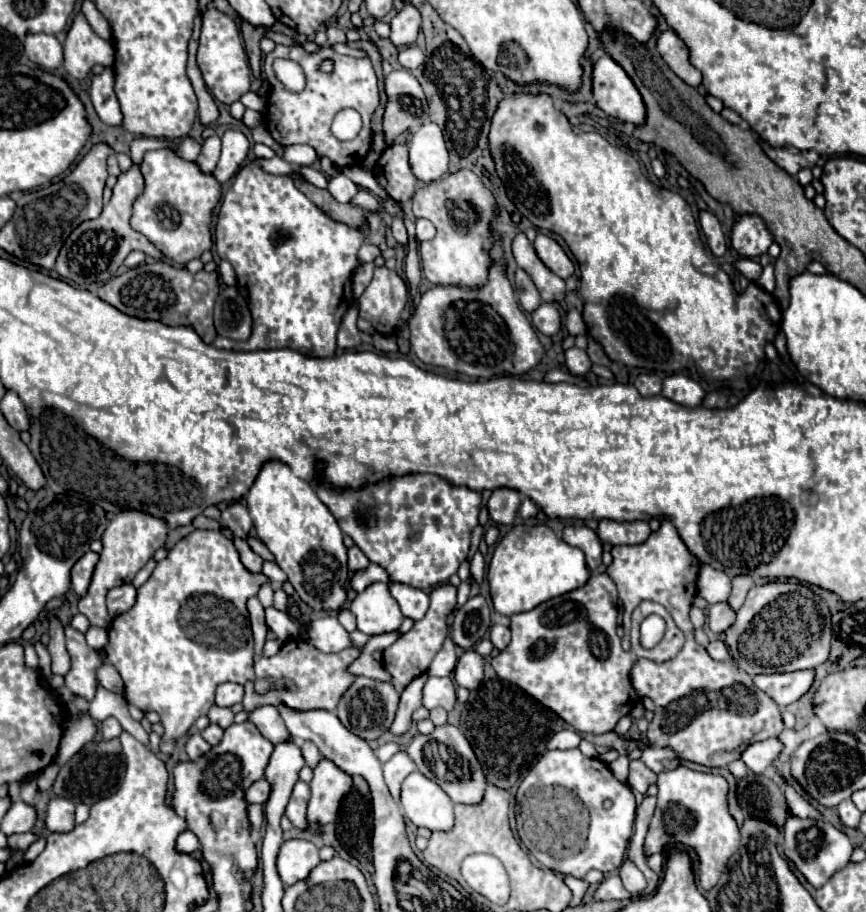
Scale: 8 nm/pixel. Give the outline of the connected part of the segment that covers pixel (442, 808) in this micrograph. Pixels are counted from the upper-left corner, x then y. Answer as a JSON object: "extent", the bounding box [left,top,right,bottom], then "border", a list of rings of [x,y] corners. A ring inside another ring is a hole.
{"extent":[400,771,454,831],"border":[[[418,771],[404,779],[400,807],[416,827],[448,831],[454,825],[454,803],[440,785]]]}

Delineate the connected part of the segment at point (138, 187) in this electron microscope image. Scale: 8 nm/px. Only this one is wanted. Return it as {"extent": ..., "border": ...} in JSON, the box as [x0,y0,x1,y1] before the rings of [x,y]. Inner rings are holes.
{"extent":[56,165,164,287],"border":[[[134,165],[128,173],[118,177],[118,183],[114,185],[112,199],[108,205],[104,205],[102,215],[98,219],[84,221],[66,239],[66,243],[58,255],[58,261],[56,261],[56,271],[58,271],[60,279],[64,279],[66,283],[72,283],[74,287],[82,287],[82,285],[88,287],[92,283],[106,283],[122,267],[126,255],[134,249],[140,249],[154,259],[164,257],[154,245],[150,245],[146,241],[144,235],[134,231],[128,223],[130,215],[132,215],[132,203],[142,193],[142,189],[144,189],[144,179],[142,179],[138,165]]]}

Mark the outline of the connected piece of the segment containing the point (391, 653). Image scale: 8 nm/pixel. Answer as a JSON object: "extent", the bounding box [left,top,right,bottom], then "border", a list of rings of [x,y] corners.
{"extent":[382,583,456,691],"border":[[[448,583],[434,587],[430,593],[430,609],[428,609],[426,617],[416,621],[408,633],[400,635],[400,639],[396,643],[392,643],[388,649],[384,649],[382,661],[384,661],[384,667],[392,673],[392,685],[396,687],[396,691],[402,691],[412,679],[426,673],[428,665],[432,663],[434,655],[440,651],[440,647],[446,639],[446,615],[454,607],[456,607],[456,587],[452,587]]]}

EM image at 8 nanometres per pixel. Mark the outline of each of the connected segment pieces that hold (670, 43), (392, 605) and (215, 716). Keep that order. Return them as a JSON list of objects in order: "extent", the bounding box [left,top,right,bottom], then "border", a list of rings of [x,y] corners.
[{"extent":[658,29,702,87],"border":[[[672,29],[658,35],[658,53],[684,83],[692,87],[702,83],[702,73],[688,61],[688,45],[684,45],[684,41]]]},{"extent":[350,583,404,635],"border":[[[372,583],[350,603],[350,611],[358,619],[358,629],[366,635],[398,631],[404,615],[398,601],[390,595],[388,583]]]},{"extent":[208,705,234,729],"border":[[[214,705],[214,707],[210,709],[210,713],[208,713],[208,719],[210,719],[210,723],[216,723],[216,725],[220,725],[222,729],[226,729],[226,727],[230,727],[230,725],[234,723],[234,713],[232,713],[230,709],[226,709],[226,707]]]}]

